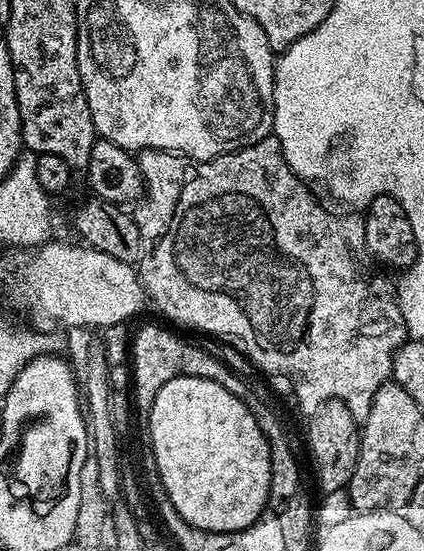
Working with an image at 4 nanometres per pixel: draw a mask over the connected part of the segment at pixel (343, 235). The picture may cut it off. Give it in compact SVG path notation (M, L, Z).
M273 136L261 138L256 144L245 146L242 150L233 150L231 154L222 154L219 158L210 158L206 162L198 162L195 158L187 158L185 154L169 150L143 150L137 155L136 161L144 187L140 201L132 210L133 220L140 228L142 245L142 257L138 259L136 269L147 299L158 305L158 310L164 317L171 318L190 330L199 330L202 334L211 334L214 338L231 342L256 369L263 370L268 377L287 378L300 401L321 404L337 400L350 409L354 418L364 420L368 416L368 408L372 408L372 396L376 396L385 382L391 381L394 353L408 338L404 316L400 316L395 283L389 282L382 275L385 273L370 255L364 236L365 217L358 212L333 214L332 211L325 210L314 199L314 194L310 191L313 189L294 175L282 154L280 140Z

